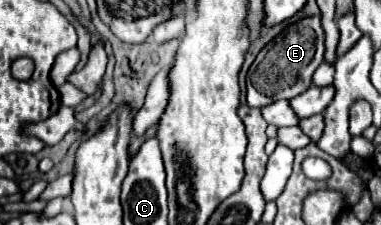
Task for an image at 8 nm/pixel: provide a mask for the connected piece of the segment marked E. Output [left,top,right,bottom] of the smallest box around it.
[247,17,325,109]

